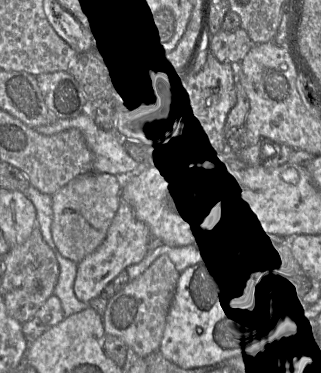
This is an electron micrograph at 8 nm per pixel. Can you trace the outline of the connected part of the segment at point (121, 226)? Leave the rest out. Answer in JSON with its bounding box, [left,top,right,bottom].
[74,196,152,303]

